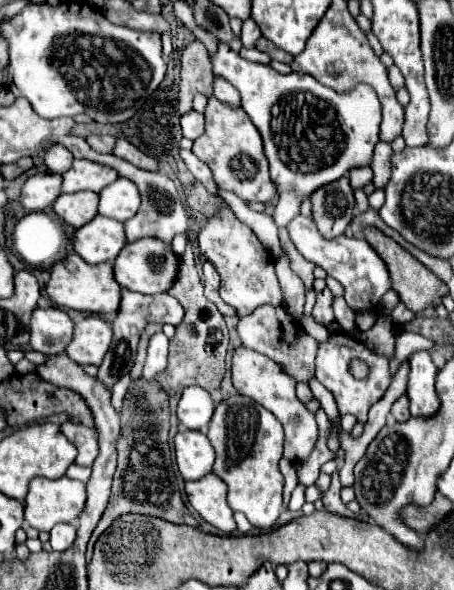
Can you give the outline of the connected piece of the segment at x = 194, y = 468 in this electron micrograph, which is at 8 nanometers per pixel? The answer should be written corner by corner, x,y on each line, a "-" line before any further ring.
179,430
175,436
177,466
185,480
199,480
213,470
215,450
207,436
197,430

